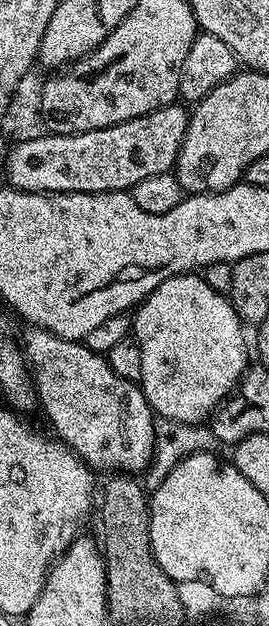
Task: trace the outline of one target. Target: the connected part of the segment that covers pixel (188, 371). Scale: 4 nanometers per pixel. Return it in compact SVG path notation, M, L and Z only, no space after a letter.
M198 273L173 275L172 278L162 282L152 294L147 295L141 303L137 304L132 315L132 338L136 340L140 349L140 386L146 395L148 405L157 418L168 418L176 422L205 424L213 416L214 412L234 394L234 388L238 386L238 380L246 372L248 366L248 360L246 360L246 335L242 330L244 330L243 321L236 313L234 306L230 304L229 298L208 285L208 281Z

